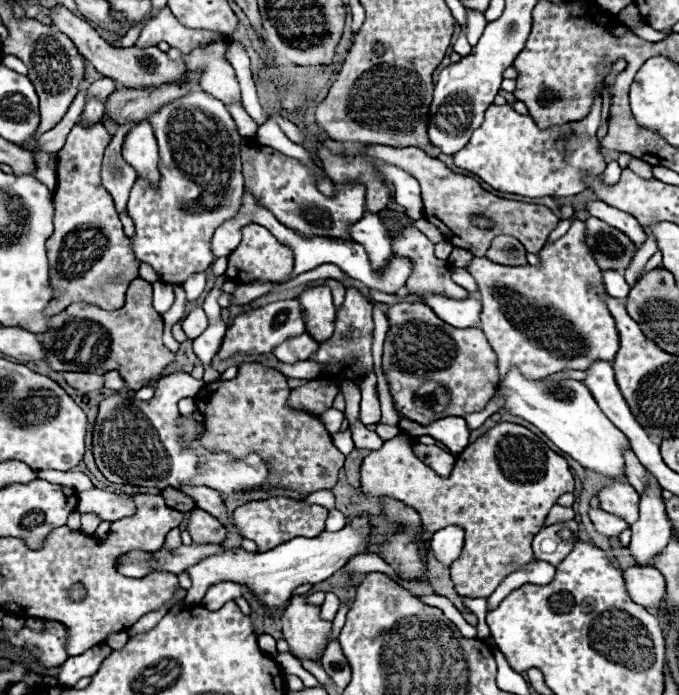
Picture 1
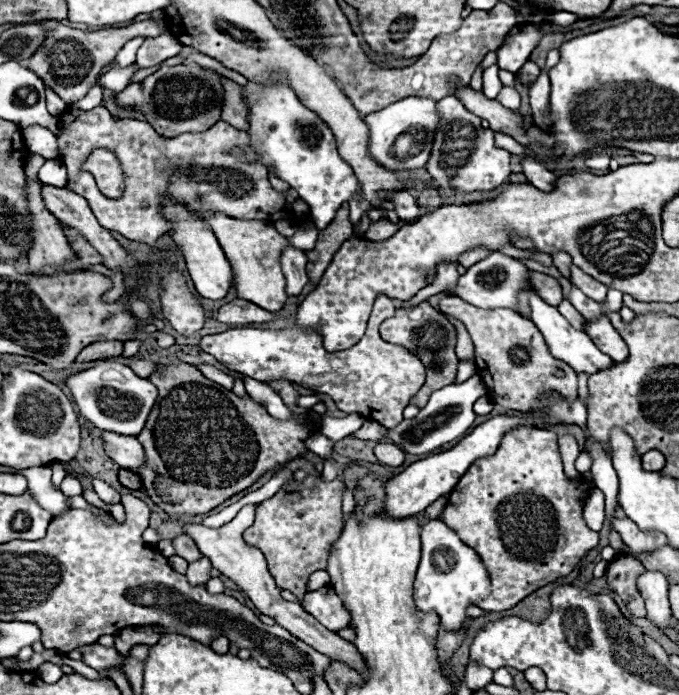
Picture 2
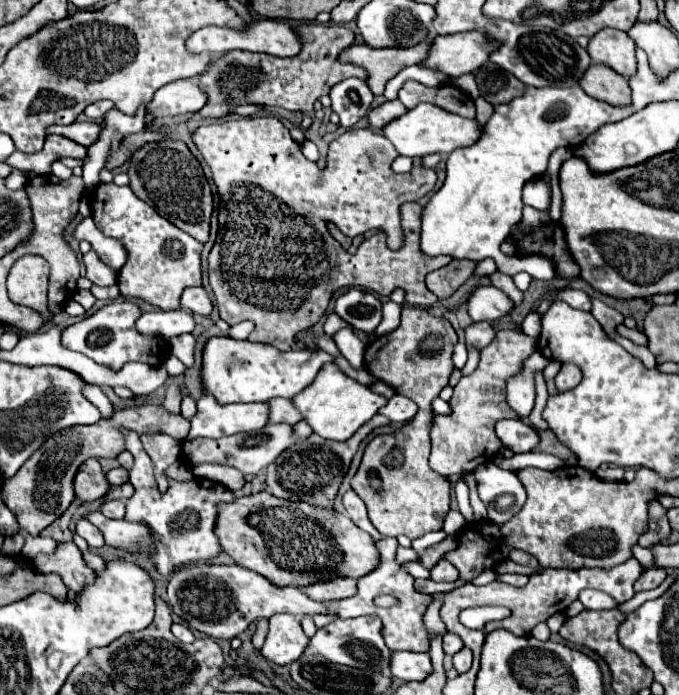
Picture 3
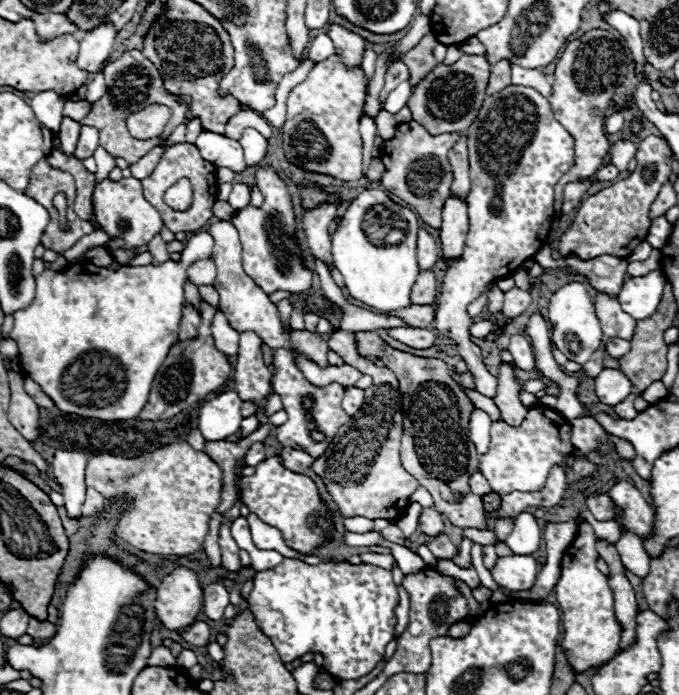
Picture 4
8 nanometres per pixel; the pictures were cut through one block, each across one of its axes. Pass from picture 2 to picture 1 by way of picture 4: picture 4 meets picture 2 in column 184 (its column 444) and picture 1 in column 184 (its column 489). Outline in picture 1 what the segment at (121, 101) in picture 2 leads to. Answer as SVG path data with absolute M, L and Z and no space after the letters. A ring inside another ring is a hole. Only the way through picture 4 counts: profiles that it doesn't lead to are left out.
M52 6L48 8L50 10L50 18L52 18L52 26L66 34L78 48L78 52L90 60L94 64L94 68L116 80L118 84L122 84L124 88L158 88L166 82L172 82L172 80L180 80L182 76L186 78L188 76L188 66L184 62L174 62L168 58L166 52L160 52L156 46L150 46L150 48L114 48L110 46L86 20L74 16L66 6Z

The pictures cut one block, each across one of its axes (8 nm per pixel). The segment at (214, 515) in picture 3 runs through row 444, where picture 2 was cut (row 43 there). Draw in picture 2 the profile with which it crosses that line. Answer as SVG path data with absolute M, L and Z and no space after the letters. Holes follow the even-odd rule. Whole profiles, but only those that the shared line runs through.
M142 36L128 40L128 42L124 44L124 48L118 52L118 56L116 56L116 64L122 66L122 68L132 66L132 64L136 62L136 52L138 52L138 48L142 46L142 42L144 42Z

